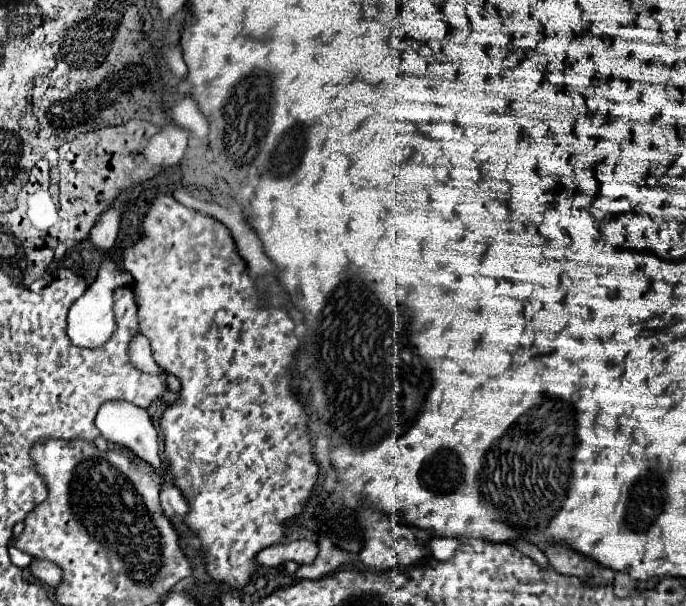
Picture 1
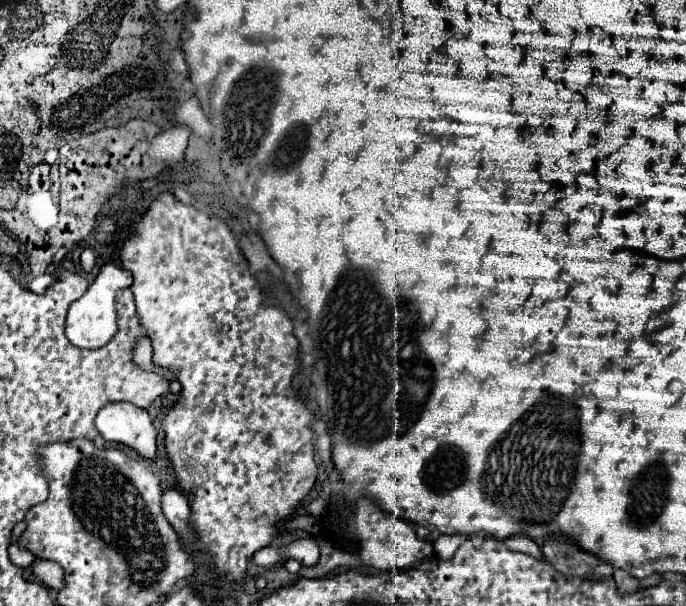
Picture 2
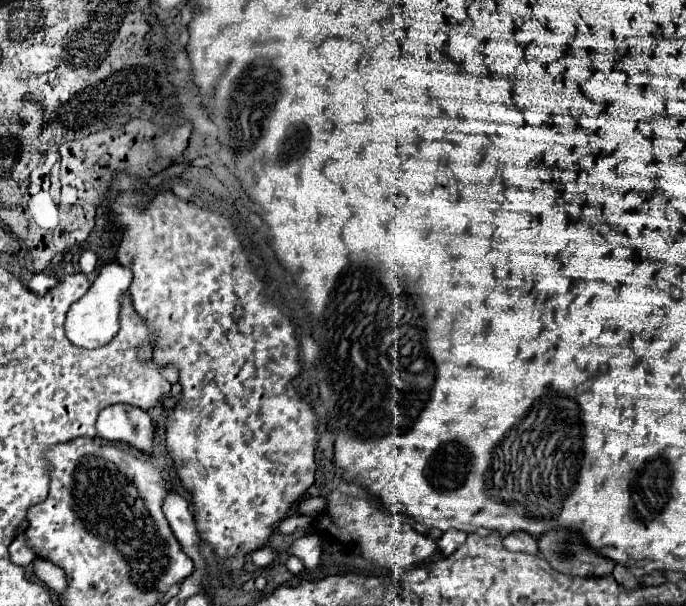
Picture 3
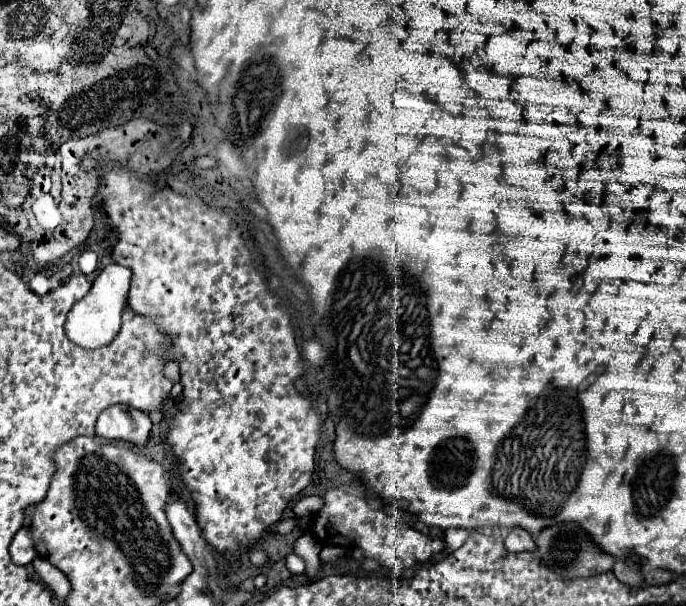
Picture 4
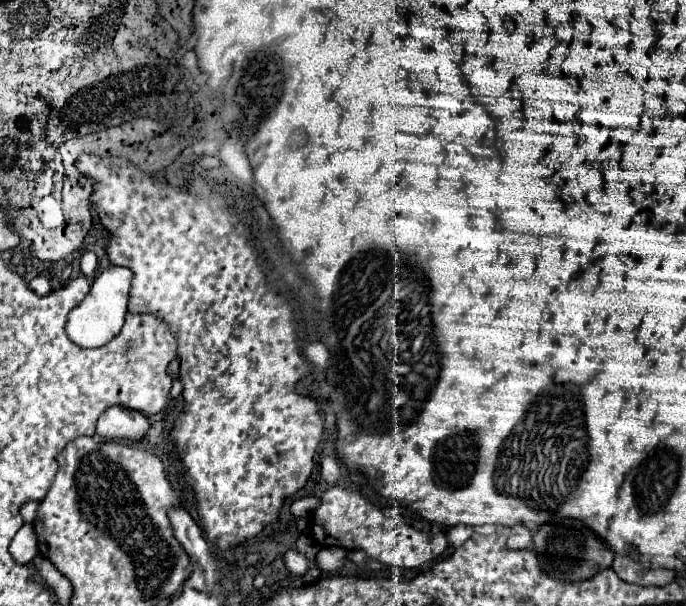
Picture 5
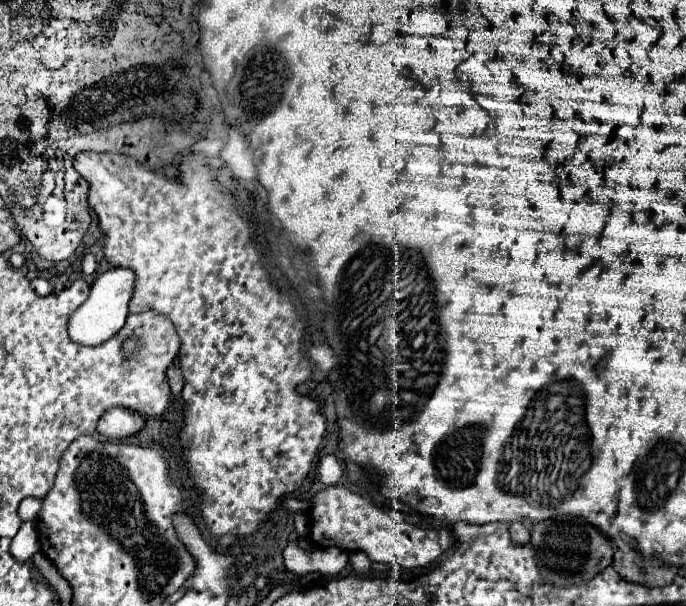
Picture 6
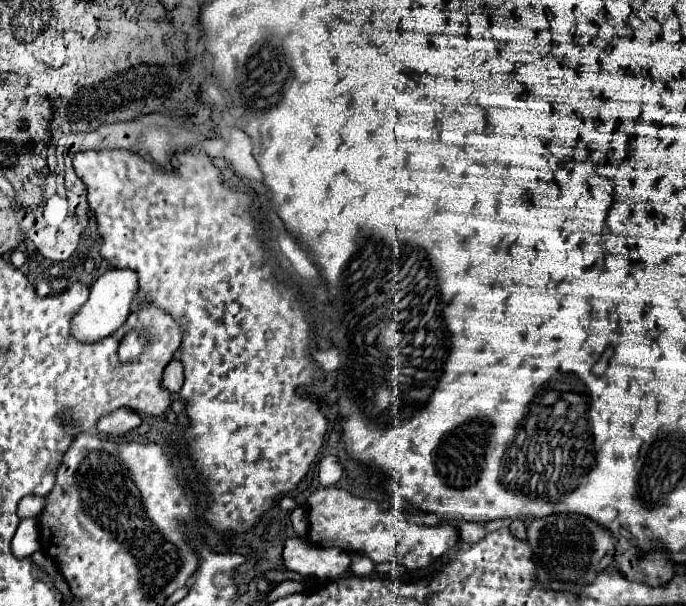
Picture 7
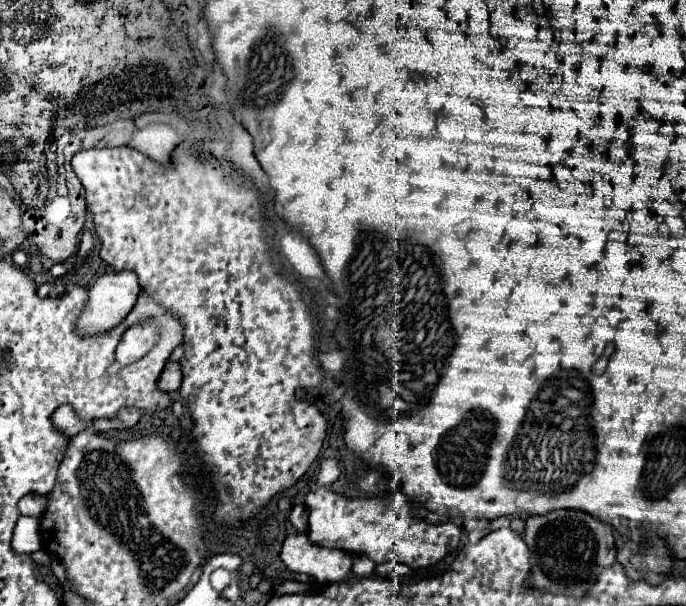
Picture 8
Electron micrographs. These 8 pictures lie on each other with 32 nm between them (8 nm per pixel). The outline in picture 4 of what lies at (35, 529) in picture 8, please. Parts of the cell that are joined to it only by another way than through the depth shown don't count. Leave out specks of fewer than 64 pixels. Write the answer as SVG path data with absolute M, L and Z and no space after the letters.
M20 528L10 544L10 556L14 564L26 566L36 558L36 550L32 546L32 538L28 534L28 528Z

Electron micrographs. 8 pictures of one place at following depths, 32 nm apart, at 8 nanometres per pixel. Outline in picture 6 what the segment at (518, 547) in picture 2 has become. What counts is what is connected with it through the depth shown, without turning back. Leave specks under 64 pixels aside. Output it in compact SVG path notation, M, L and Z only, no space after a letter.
M516 522L510 526L510 538L512 538L512 544L530 546L530 528L522 522Z

